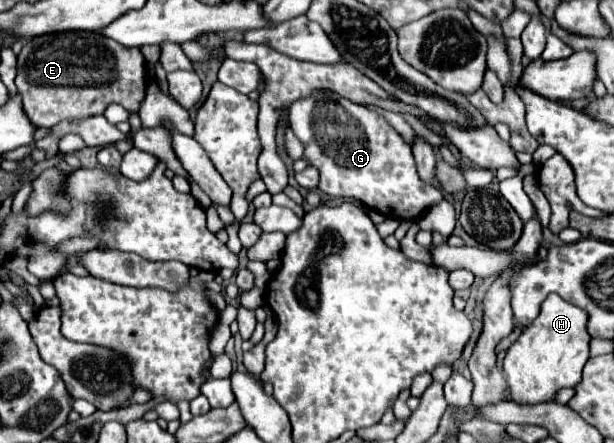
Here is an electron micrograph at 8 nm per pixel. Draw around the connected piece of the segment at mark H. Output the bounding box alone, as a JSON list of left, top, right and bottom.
[504,293,590,403]

